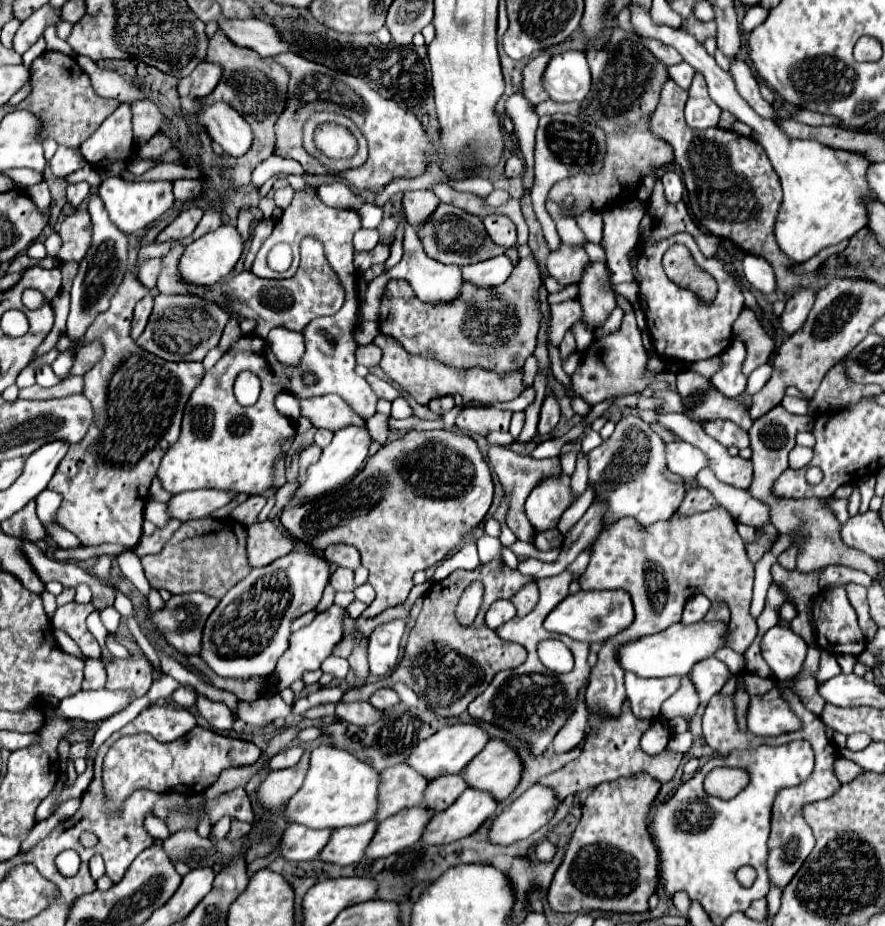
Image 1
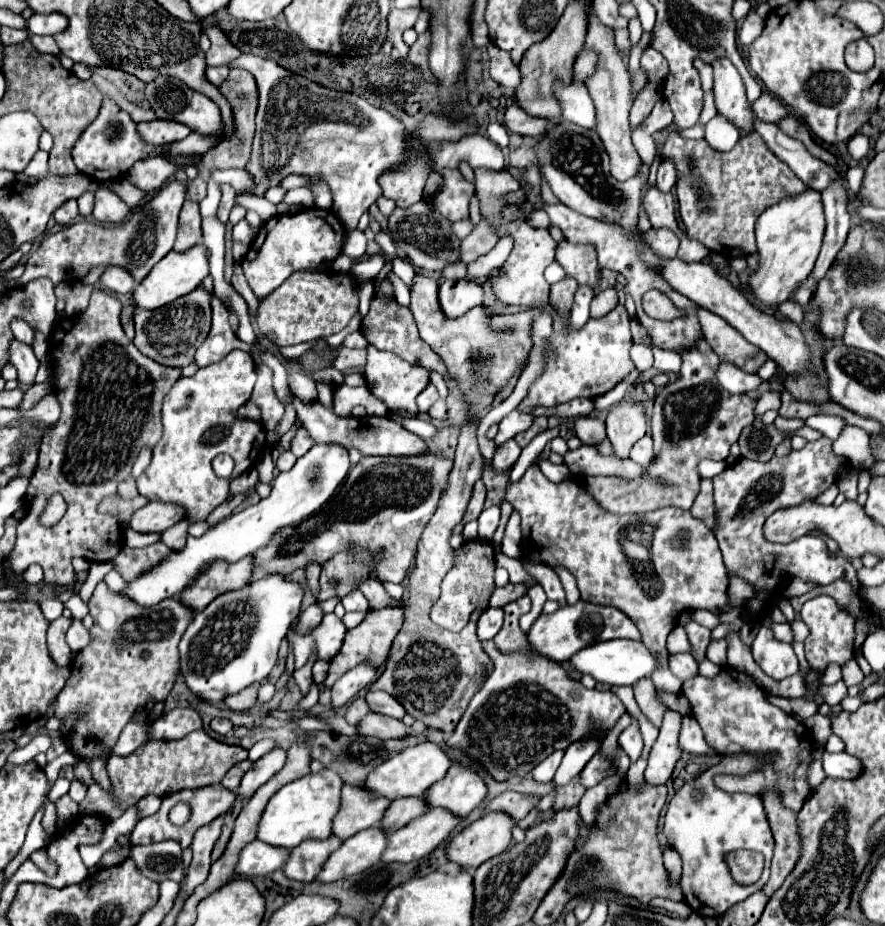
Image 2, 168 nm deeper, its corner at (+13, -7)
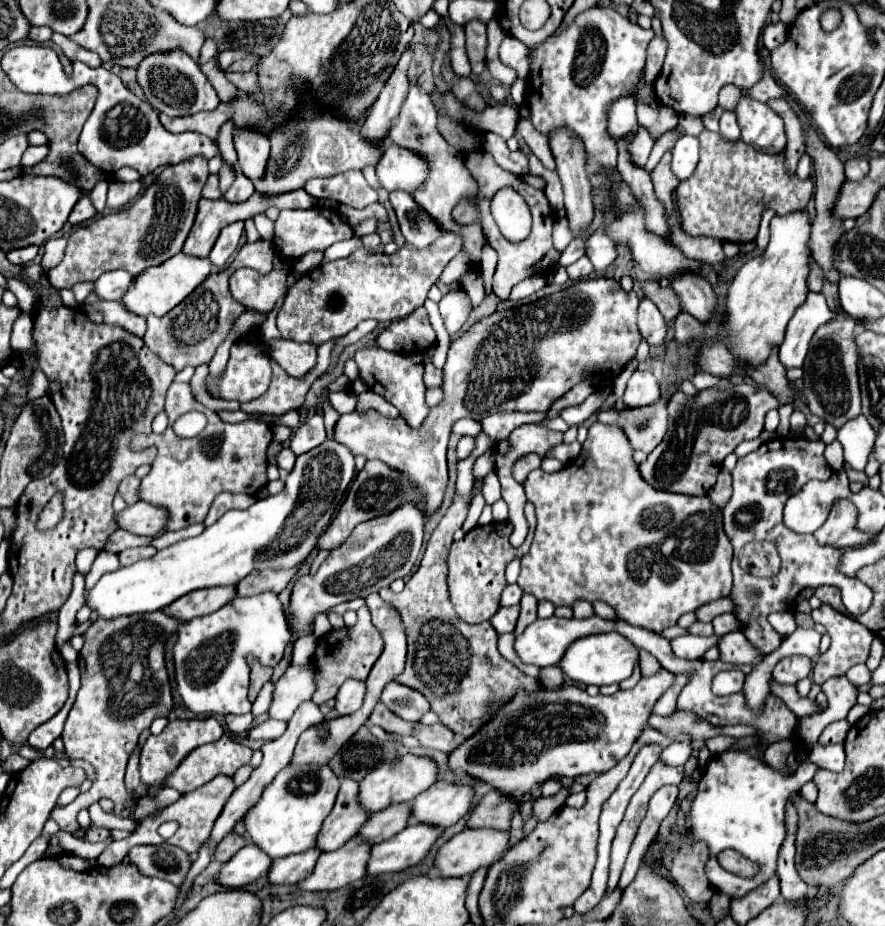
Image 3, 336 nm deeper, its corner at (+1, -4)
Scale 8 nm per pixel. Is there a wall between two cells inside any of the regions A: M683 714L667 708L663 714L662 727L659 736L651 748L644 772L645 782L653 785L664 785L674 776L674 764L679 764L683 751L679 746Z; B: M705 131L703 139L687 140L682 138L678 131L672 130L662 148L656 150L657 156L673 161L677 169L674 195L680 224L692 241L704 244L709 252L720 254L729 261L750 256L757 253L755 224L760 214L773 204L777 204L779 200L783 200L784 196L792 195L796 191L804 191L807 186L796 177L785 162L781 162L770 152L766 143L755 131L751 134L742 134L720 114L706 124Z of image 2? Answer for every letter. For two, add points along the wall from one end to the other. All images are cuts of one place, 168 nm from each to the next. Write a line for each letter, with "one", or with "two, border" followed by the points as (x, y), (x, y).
A: one
B: two, border (742, 134), (735, 144), (726, 151), (715, 149), (702, 139)

